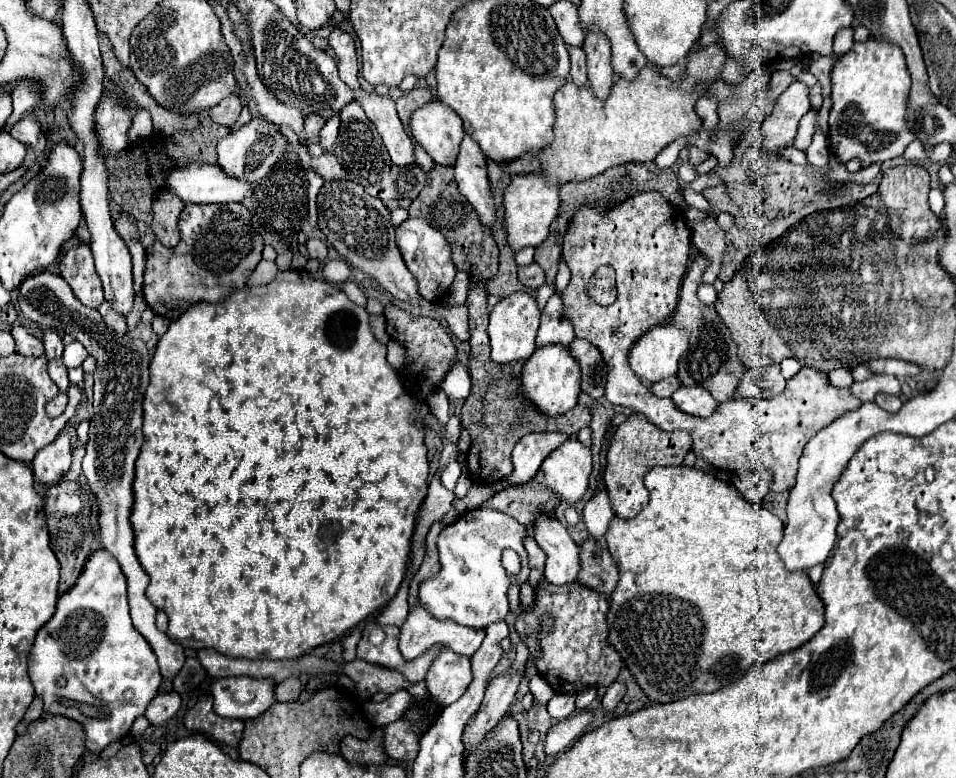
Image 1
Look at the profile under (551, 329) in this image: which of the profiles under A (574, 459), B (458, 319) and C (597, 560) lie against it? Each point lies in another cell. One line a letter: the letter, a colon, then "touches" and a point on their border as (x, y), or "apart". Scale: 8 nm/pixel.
A: apart
B: apart
C: apart

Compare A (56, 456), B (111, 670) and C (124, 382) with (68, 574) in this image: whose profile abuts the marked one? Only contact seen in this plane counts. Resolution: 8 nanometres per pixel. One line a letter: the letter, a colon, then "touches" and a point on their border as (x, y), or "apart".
A: touches (56, 483)
B: touches (77, 578)
C: touches (93, 495)

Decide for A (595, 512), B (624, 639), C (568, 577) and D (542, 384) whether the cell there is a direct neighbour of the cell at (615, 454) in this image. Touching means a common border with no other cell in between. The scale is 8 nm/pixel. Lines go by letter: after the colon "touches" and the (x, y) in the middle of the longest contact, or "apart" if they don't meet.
A: touches (608, 496)
B: touches (647, 490)
C: apart
D: apart

